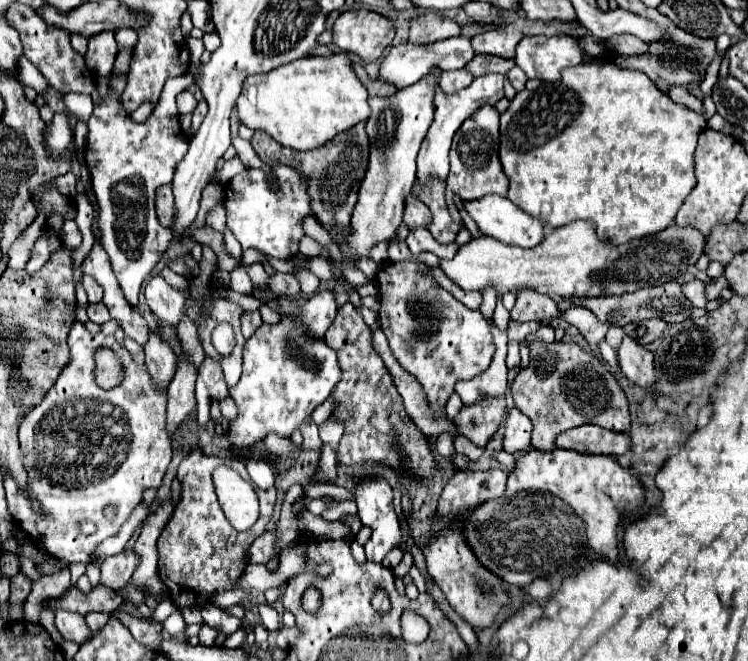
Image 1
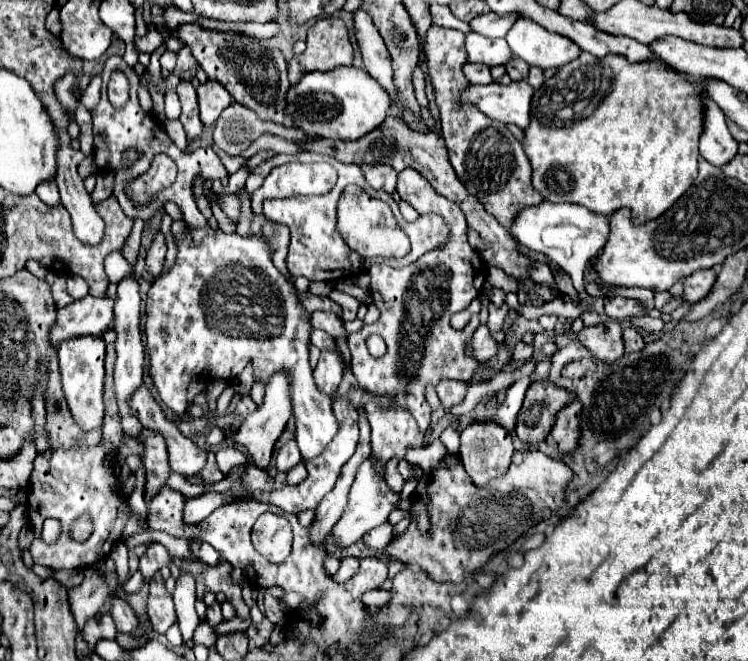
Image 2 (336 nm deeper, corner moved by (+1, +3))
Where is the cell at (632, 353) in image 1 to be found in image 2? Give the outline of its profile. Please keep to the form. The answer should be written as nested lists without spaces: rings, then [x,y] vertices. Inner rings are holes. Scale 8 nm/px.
[[[604,320],[598,326],[586,326],[578,340],[602,362],[616,362],[624,356],[622,326],[616,320]]]

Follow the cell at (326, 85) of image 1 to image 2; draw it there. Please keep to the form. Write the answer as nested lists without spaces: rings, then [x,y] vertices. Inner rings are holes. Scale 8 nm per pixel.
[[[336,68],[330,72],[314,72],[314,74],[304,74],[302,82],[288,92],[288,114],[296,118],[296,126],[304,130],[308,136],[322,136],[322,138],[332,138],[332,140],[358,140],[366,136],[368,132],[376,130],[380,122],[388,116],[390,108],[390,96],[388,92],[362,68]],[[340,110],[340,114],[328,118],[328,122],[318,122],[310,120],[302,112],[332,112]]]

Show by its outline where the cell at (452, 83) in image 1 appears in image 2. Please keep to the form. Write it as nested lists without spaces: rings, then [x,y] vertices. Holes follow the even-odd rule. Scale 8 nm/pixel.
[[[466,62],[464,64],[464,76],[472,82],[472,84],[490,84],[492,76],[490,76],[490,68],[480,64],[480,62]]]

